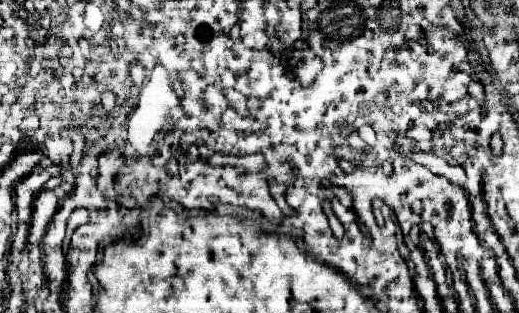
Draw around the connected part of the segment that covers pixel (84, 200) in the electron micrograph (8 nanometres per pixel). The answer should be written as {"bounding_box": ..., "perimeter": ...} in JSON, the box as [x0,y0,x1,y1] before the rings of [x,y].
{"bounding_box":[72,181,107,207],"perimeter":[[[96,181],[93,189],[73,189],[72,194],[79,196],[79,206],[77,207],[107,207],[103,194],[98,190]]]}

